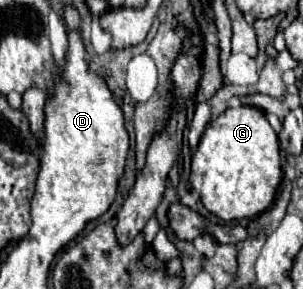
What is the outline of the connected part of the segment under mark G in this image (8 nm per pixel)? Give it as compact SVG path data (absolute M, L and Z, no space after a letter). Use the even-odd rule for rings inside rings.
M239 105L225 109L207 125L199 147L193 153L189 183L201 195L207 211L223 221L239 221L267 211L281 179L283 171L277 133L259 109Z

